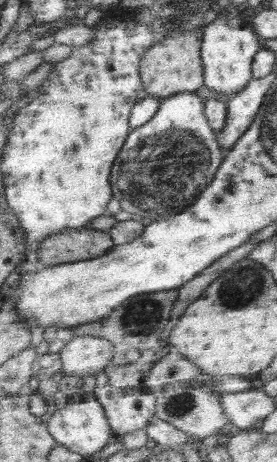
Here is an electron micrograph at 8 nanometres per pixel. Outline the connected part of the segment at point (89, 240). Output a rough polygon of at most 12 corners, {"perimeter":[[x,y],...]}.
{"perimeter":[[64,229],[42,241],[40,266],[96,259],[115,248],[98,229]]}

